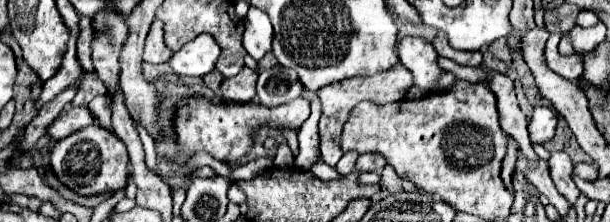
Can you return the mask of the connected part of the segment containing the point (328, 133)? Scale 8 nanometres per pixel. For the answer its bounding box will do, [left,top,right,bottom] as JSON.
[318,63,412,165]

